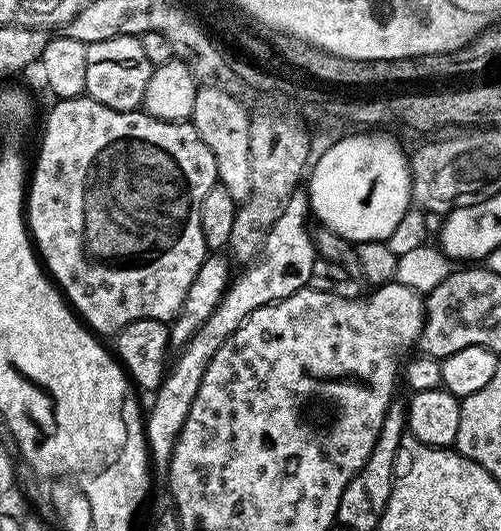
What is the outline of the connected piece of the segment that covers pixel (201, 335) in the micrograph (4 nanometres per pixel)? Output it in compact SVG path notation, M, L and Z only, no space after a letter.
M298 192L287 200L279 220L267 232L267 240L261 246L261 253L248 263L241 275L239 273L230 281L221 302L211 312L207 322L189 340L172 359L161 387L152 395L153 403L147 406L144 415L145 441L151 459L151 466L161 476L168 475L169 461L177 443L179 432L191 412L191 404L195 404L195 392L199 392L199 384L203 384L203 376L207 364L223 348L223 344L243 324L245 317L259 308L272 302L283 300L295 292L306 289L313 278L313 269L319 263L317 247L313 244L311 233L311 211L309 195Z

